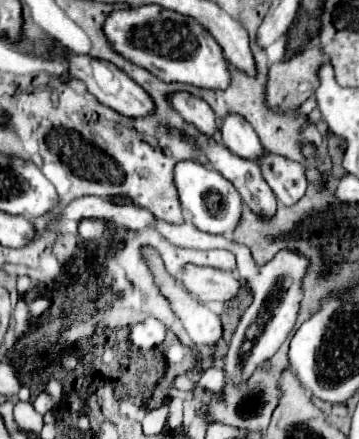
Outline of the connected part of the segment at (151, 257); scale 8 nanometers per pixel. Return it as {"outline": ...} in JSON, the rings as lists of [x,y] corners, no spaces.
{"outline":[[[145,250],[145,258],[161,286],[163,296],[169,298],[175,316],[181,320],[181,324],[187,330],[187,334],[191,336],[191,340],[197,346],[215,344],[221,338],[219,316],[215,312],[211,312],[205,304],[197,302],[193,296],[189,296],[181,288],[177,288],[177,282],[173,282],[173,278],[165,272],[165,268],[155,252]]]}

